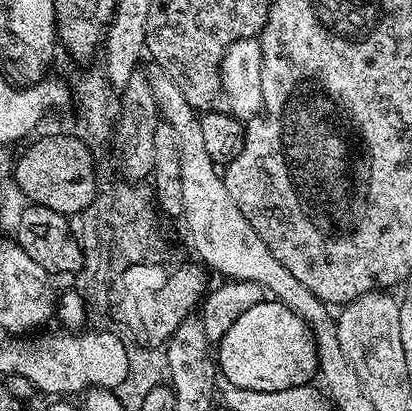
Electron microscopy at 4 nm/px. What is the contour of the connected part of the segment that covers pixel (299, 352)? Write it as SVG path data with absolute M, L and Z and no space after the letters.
M264 299L244 311L231 324L221 341L215 345L215 360L222 378L230 386L252 391L282 391L291 387L310 384L318 376L317 348L309 325L295 311L291 311L282 301Z

